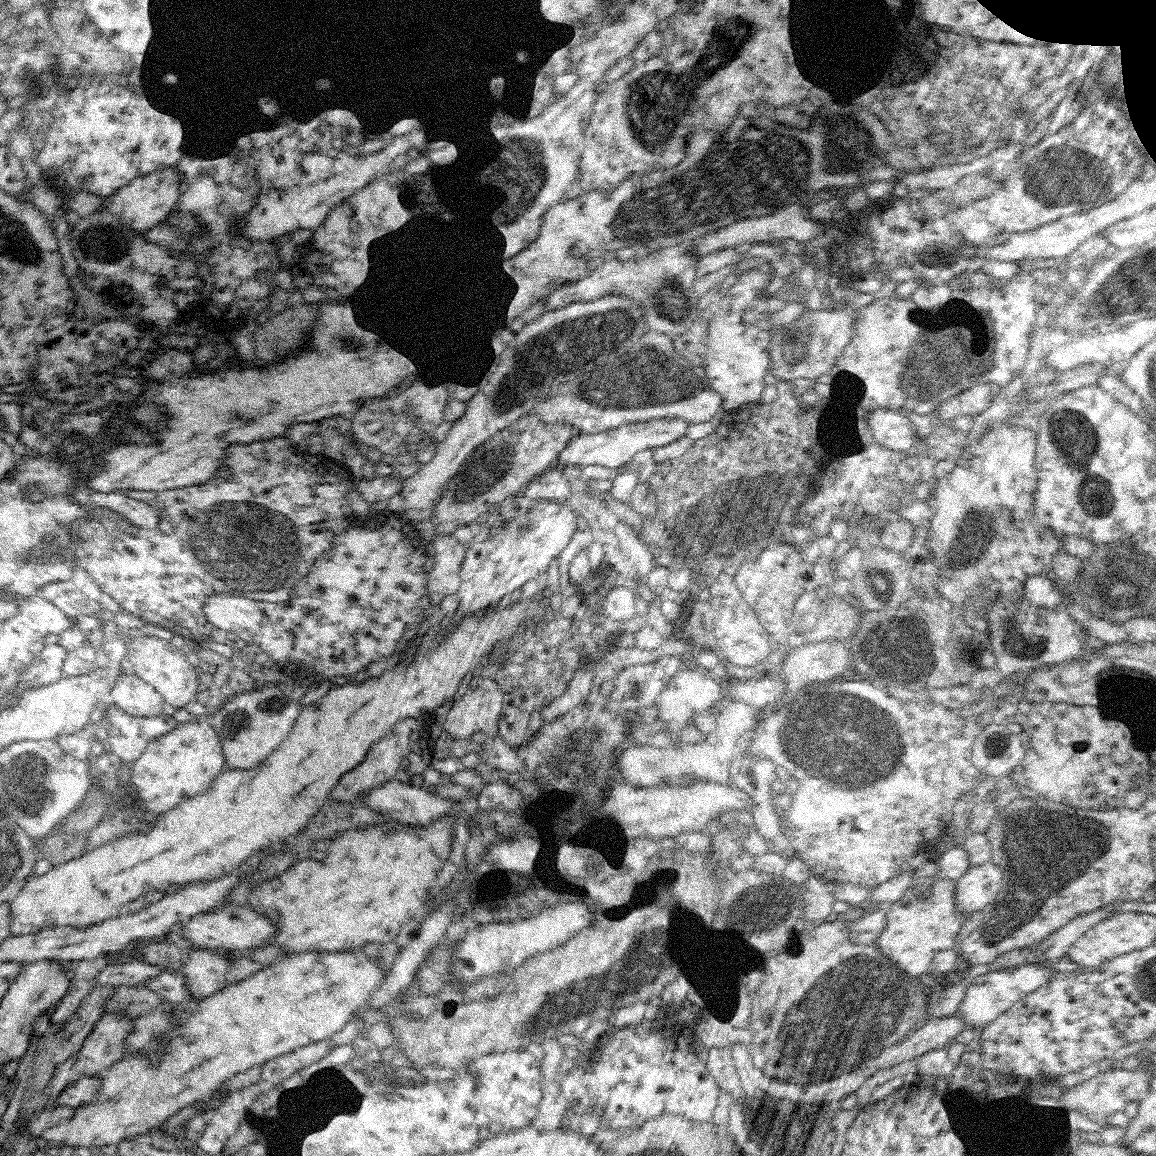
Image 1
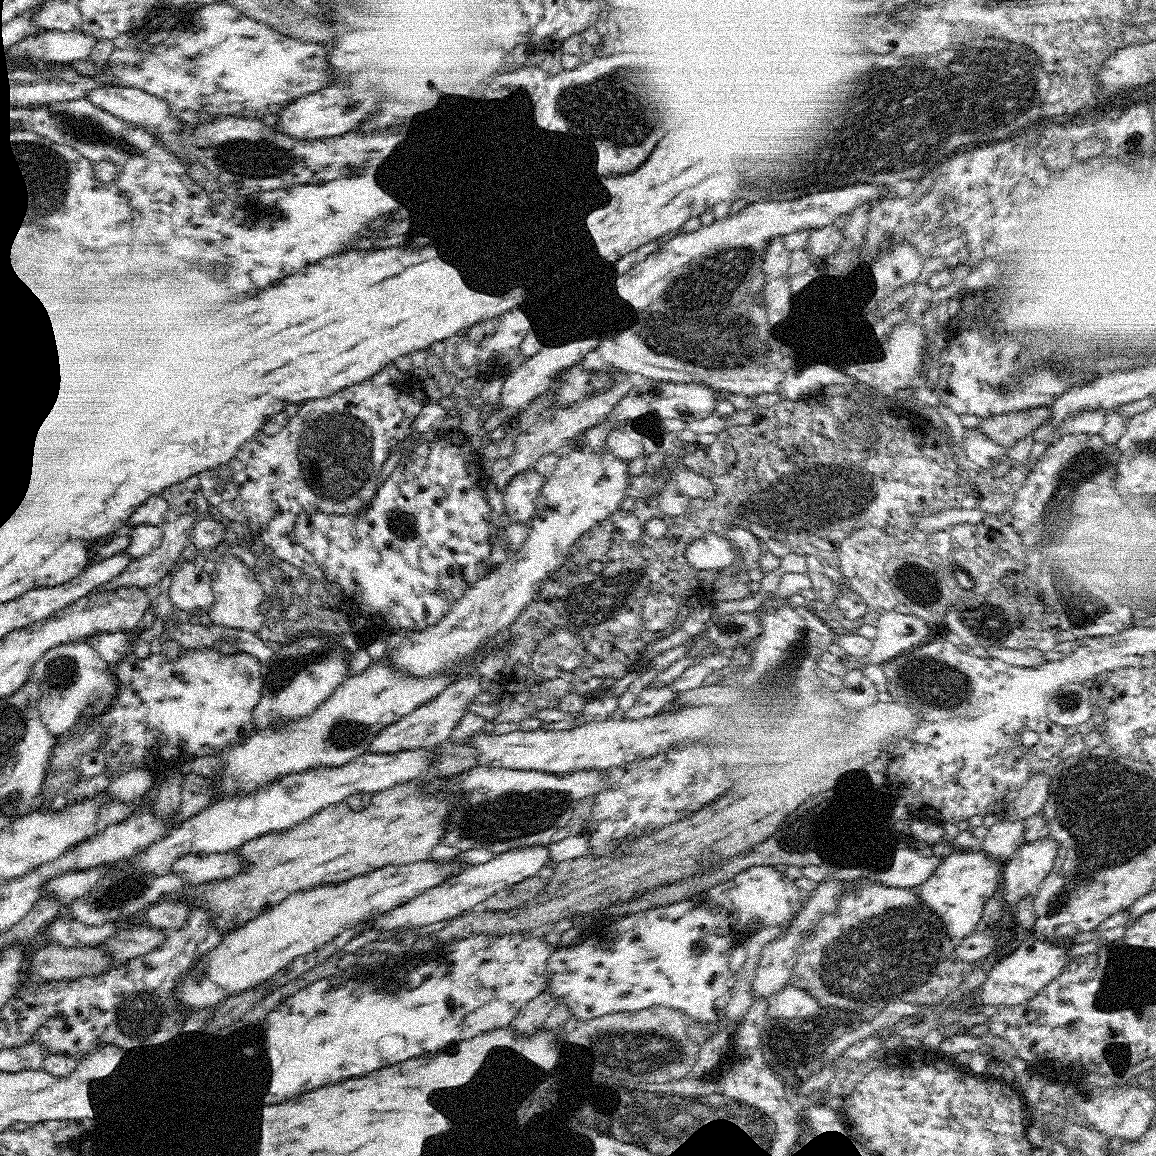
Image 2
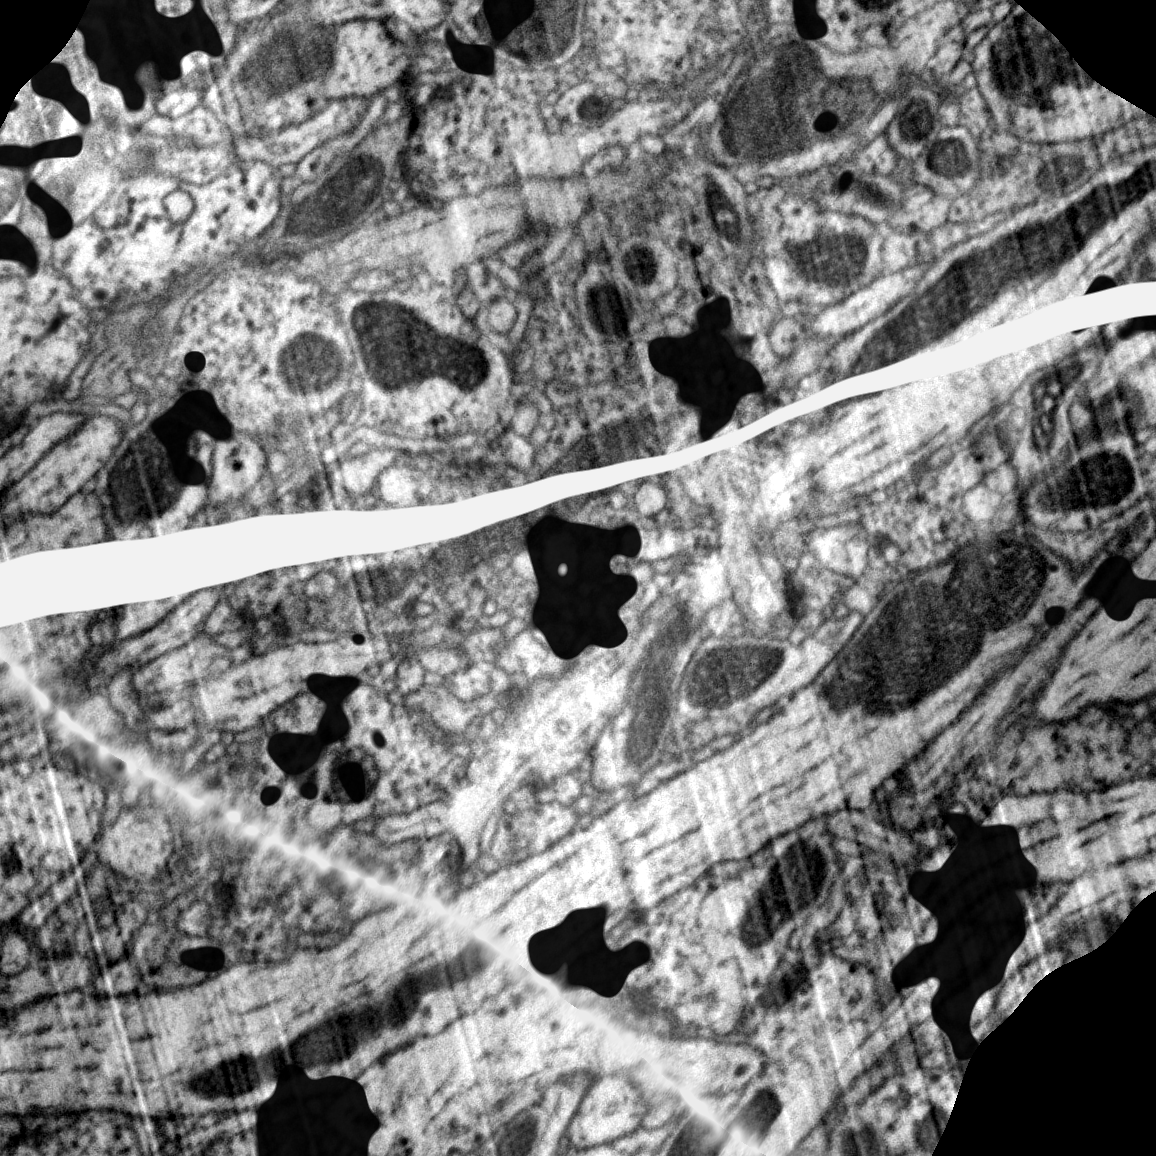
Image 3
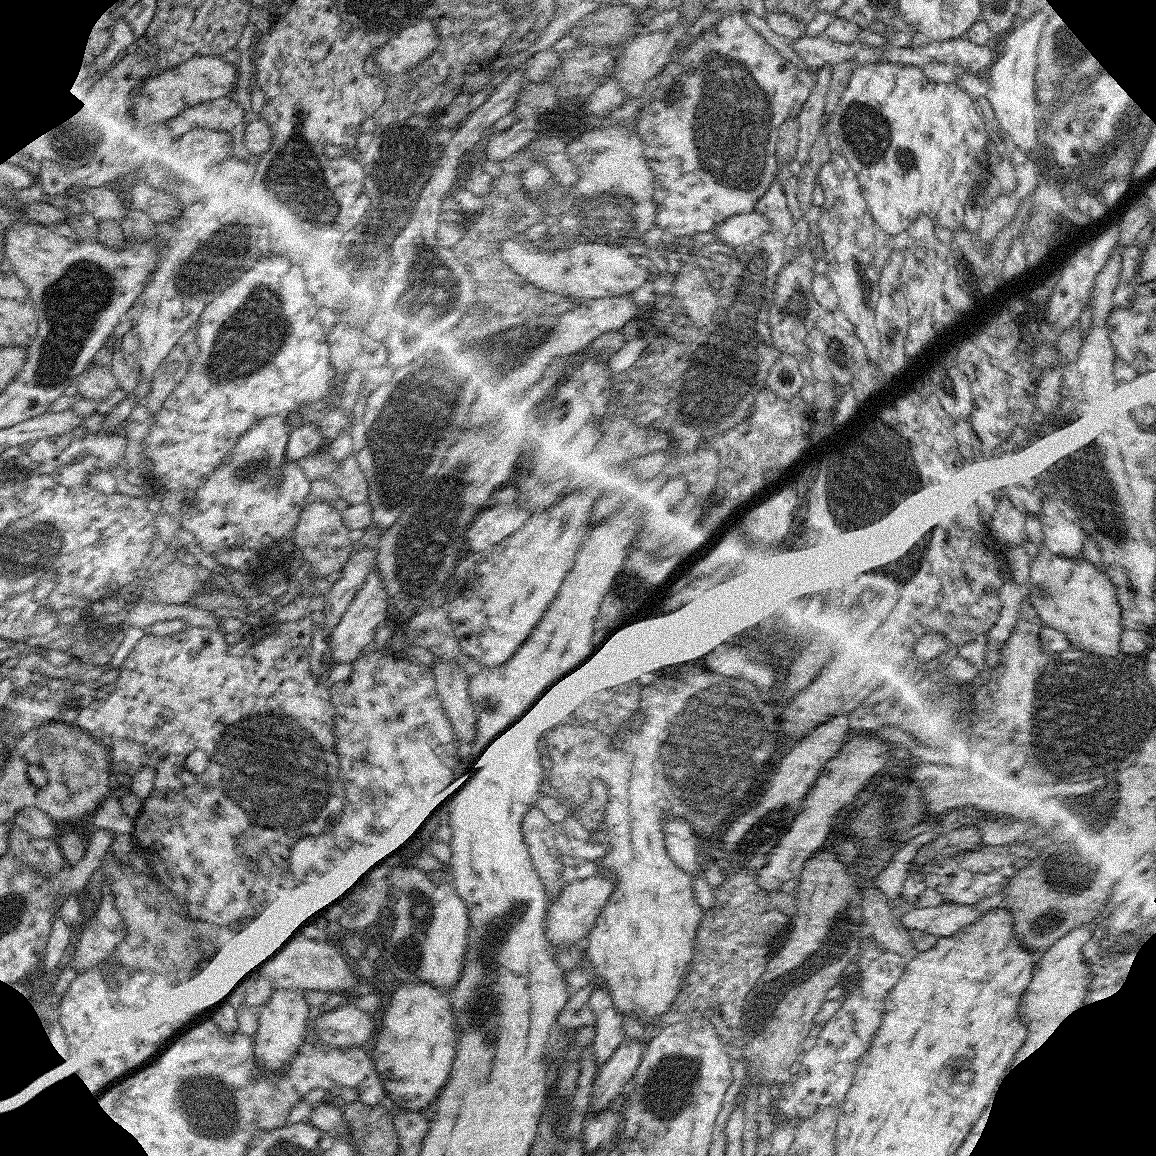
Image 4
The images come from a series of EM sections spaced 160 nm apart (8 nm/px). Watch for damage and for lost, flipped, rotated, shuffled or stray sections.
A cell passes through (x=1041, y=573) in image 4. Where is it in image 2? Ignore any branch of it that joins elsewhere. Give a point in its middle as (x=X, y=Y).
(x=960, y=885)

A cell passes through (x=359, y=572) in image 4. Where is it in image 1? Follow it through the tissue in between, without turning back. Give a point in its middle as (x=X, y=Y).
(x=379, y=491)

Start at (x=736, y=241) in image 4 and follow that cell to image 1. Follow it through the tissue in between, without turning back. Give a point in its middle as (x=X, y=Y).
(x=895, y=431)

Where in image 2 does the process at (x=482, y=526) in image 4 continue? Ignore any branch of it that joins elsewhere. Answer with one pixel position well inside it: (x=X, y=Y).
(x=625, y=443)

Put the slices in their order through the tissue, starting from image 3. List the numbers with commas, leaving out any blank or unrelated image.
3, 2, 1, 4

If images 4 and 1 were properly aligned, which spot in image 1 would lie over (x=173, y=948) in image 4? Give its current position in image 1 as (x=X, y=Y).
(x=50, y=584)

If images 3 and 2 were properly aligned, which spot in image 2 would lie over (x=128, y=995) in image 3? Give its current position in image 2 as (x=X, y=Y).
(x=136, y=525)

